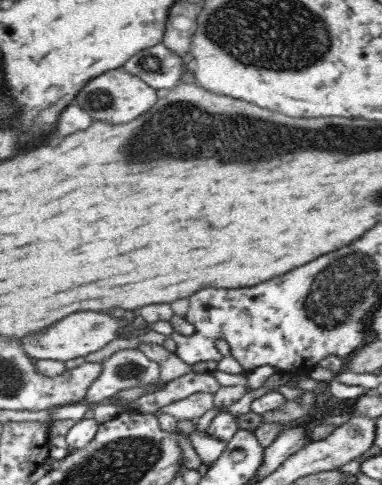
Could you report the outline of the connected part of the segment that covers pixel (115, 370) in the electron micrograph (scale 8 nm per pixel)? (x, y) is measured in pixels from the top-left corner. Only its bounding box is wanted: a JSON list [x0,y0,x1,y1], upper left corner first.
[87,347,162,404]

